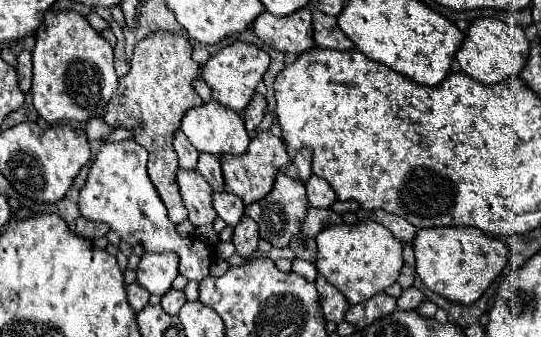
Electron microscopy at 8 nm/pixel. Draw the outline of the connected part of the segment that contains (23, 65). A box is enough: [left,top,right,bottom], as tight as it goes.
[16,50,32,92]

